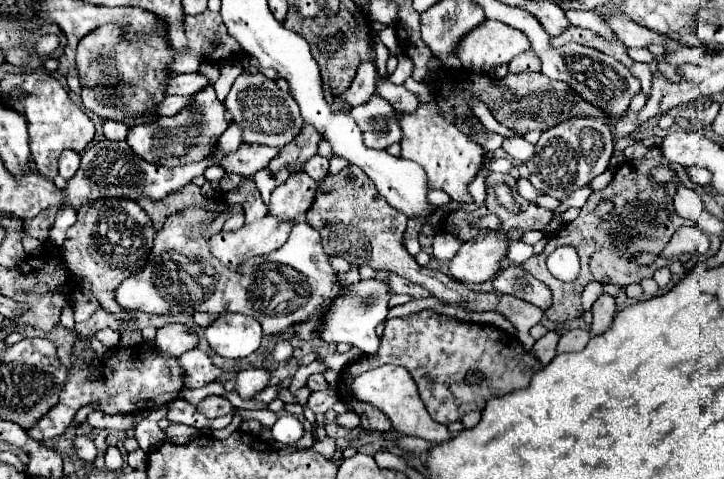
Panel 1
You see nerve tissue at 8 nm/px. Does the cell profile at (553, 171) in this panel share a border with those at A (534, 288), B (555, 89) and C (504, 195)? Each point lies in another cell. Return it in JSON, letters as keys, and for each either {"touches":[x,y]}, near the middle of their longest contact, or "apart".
{"A":"apart","B":{"touches":[572,118]},"C":"apart"}

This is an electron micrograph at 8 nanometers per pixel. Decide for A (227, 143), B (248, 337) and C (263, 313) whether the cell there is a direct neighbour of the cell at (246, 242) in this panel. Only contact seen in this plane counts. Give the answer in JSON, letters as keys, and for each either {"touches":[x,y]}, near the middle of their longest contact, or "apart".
{"A":"apart","B":"apart","C":{"touches":[248,258]}}

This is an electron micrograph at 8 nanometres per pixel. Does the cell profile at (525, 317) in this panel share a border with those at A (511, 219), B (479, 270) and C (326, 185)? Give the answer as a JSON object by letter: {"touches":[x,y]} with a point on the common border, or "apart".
{"A":"apart","B":"apart","C":{"touches":[497,303]}}

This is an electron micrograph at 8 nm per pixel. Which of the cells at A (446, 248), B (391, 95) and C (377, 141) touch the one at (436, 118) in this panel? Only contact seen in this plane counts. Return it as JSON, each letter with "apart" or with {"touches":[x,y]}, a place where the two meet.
{"A":"apart","B":{"touches":[410,112]},"C":{"touches":[399,128]}}

